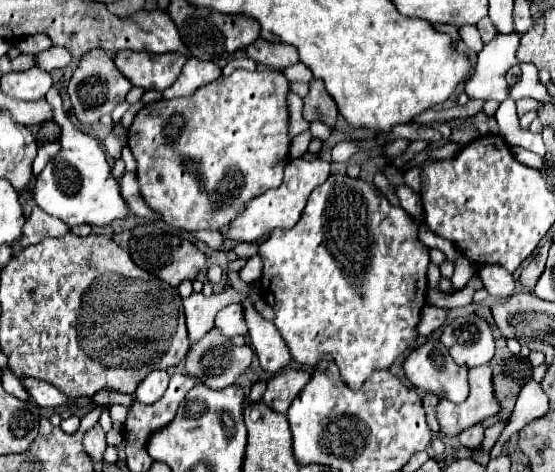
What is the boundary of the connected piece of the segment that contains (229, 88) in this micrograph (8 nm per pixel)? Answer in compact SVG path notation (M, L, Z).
M237 69L237 71L233 71L227 77L221 75L219 79L211 81L207 85L201 85L189 97L161 99L157 103L145 105L137 113L133 125L129 127L129 149L131 149L131 153L133 153L133 157L135 157L137 165L139 165L137 179L139 179L139 185L141 185L141 195L147 201L147 205L151 209L159 211L161 219L165 223L169 223L173 227L179 227L183 231L189 231L189 233L203 231L203 229L217 231L217 229L227 227L231 223L231 219L237 217L243 211L243 207L245 207L247 201L251 201L253 197L265 193L267 189L275 189L281 183L281 179L283 179L283 169L287 165L289 147L291 147L291 139L287 135L287 123L289 123L289 111L287 111L287 101L285 101L287 93L289 93L289 81L287 81L287 77L281 71L269 71L269 69L265 69L265 71L261 71L261 69L257 69L257 71L245 71L245 69Z

